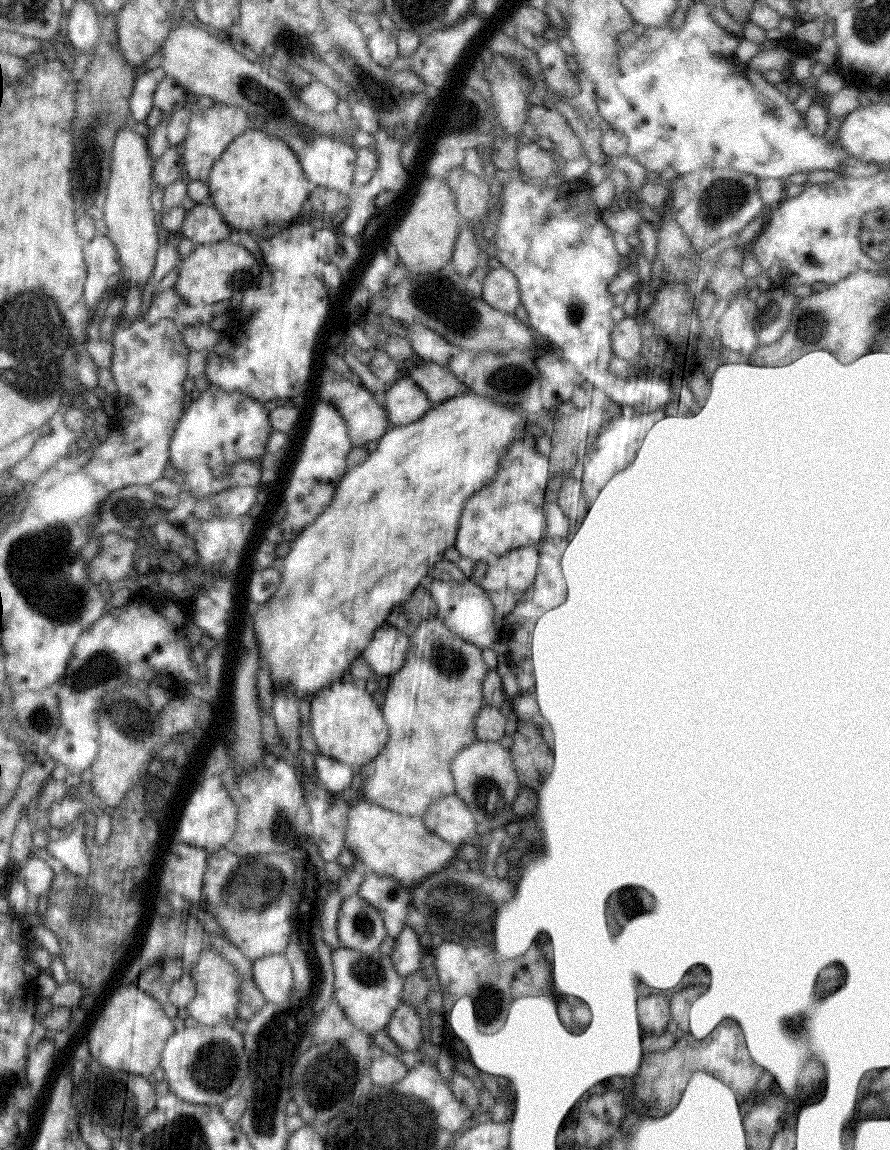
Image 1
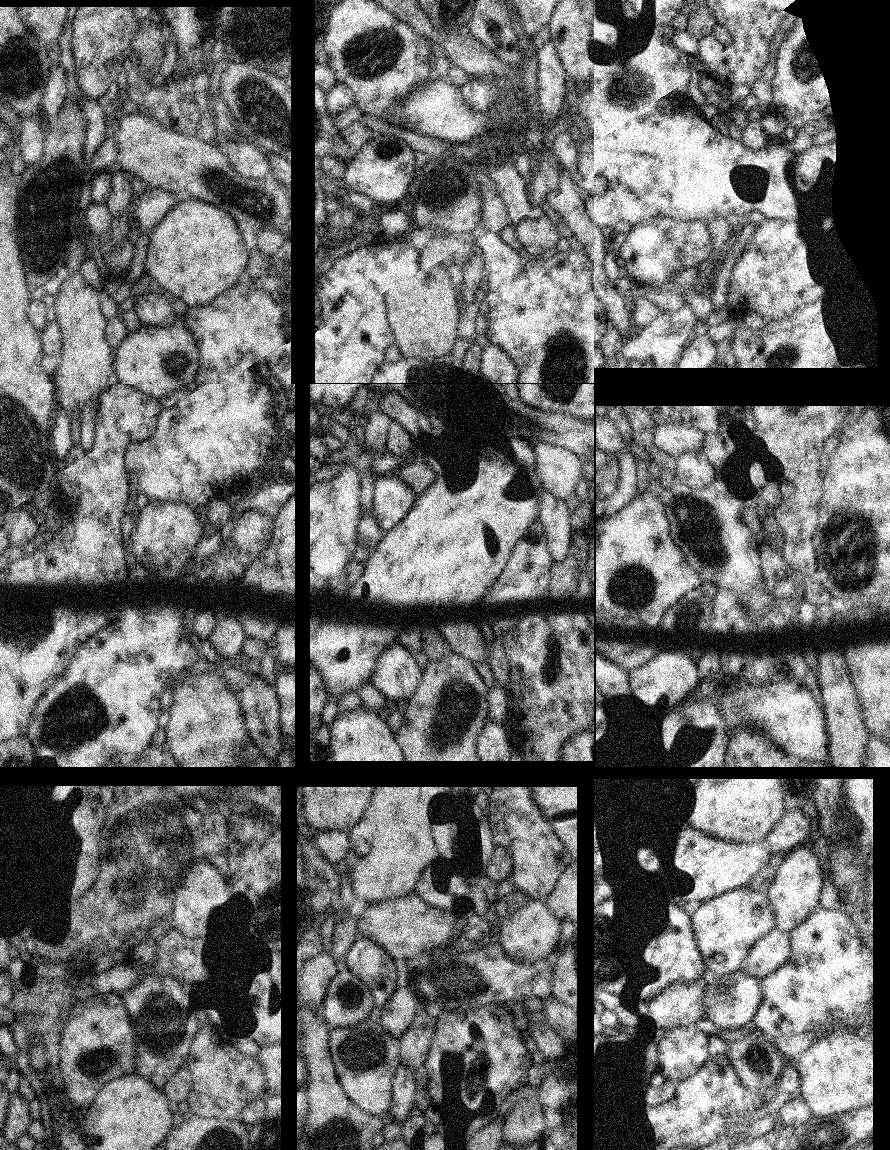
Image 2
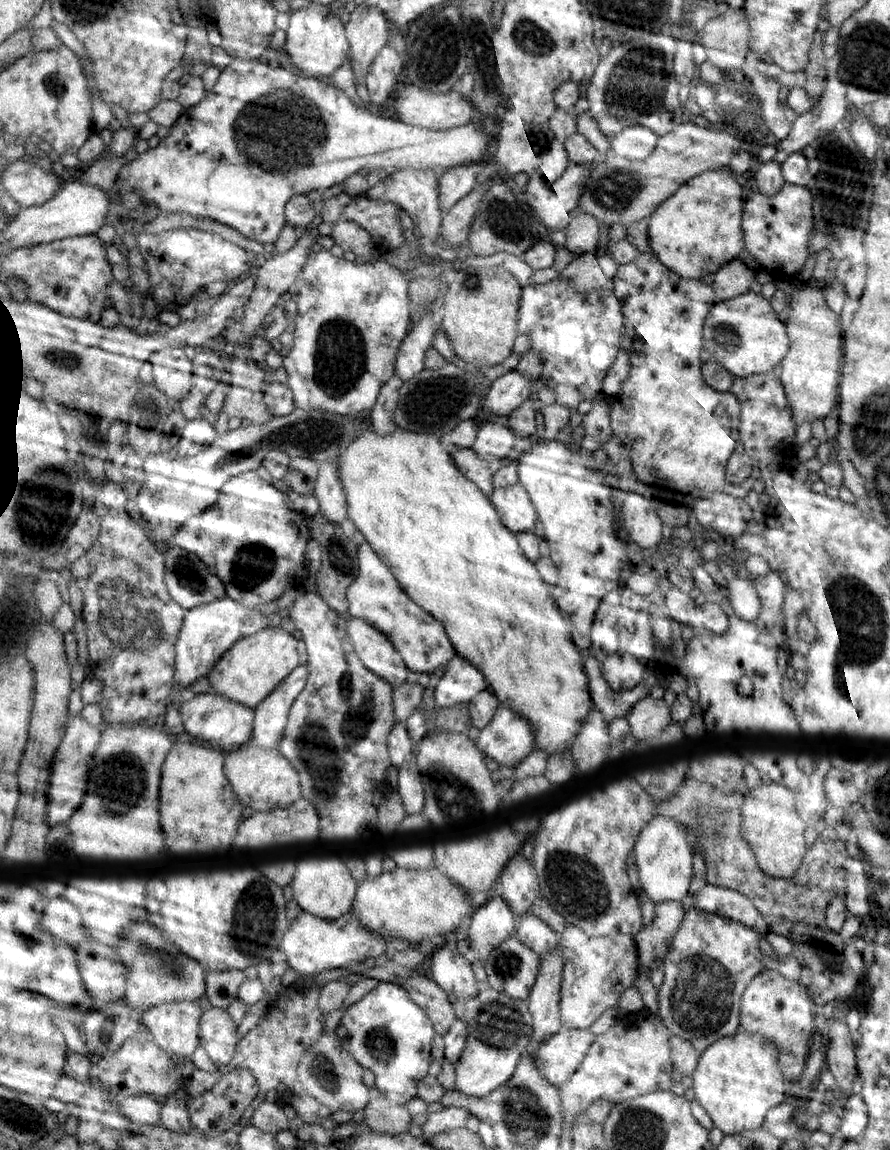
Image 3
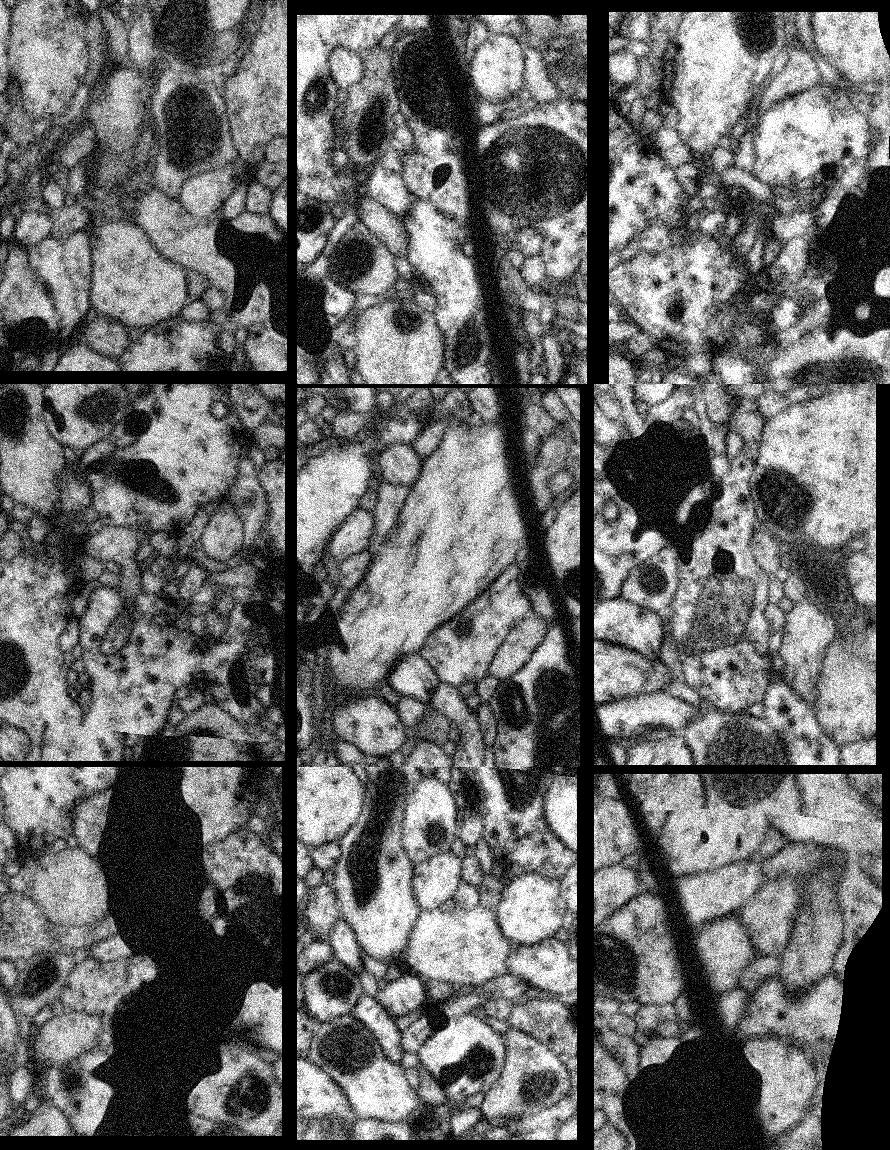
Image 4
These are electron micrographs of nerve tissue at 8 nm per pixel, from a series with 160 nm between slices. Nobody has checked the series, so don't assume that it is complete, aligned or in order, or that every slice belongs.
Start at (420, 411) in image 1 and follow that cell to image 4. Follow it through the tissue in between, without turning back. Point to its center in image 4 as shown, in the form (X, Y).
(353, 535)

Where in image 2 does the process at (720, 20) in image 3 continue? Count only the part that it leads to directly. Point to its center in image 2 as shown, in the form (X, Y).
(148, 43)

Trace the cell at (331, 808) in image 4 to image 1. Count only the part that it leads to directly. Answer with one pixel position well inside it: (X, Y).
(346, 726)

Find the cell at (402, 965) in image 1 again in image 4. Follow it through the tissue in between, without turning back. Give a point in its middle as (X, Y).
(407, 993)

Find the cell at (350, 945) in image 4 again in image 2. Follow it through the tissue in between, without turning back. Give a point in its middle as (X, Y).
(368, 962)

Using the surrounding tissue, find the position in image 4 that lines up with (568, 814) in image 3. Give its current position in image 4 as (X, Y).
(267, 862)

